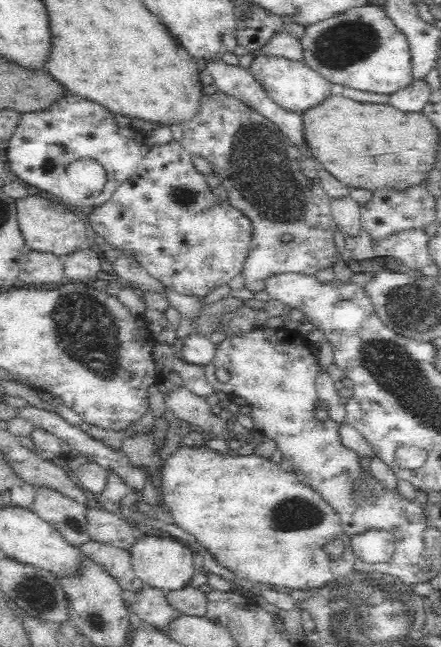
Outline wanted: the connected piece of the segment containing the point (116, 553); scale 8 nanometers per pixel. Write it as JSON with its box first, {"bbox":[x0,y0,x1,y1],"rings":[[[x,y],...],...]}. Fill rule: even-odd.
{"bbox":[79,540,143,591],"rings":[[[90,540],[79,546],[82,554],[102,565],[114,576],[122,590],[137,591],[143,587],[142,579],[134,573],[129,551]]]}

